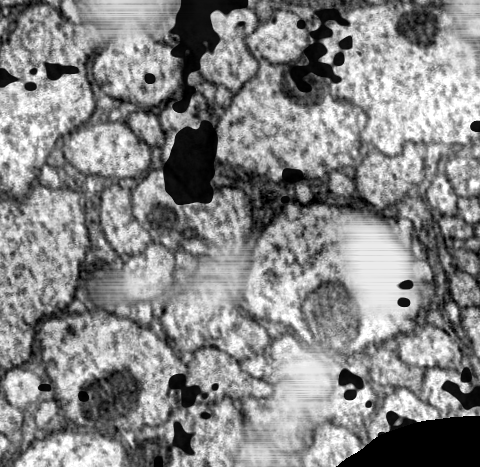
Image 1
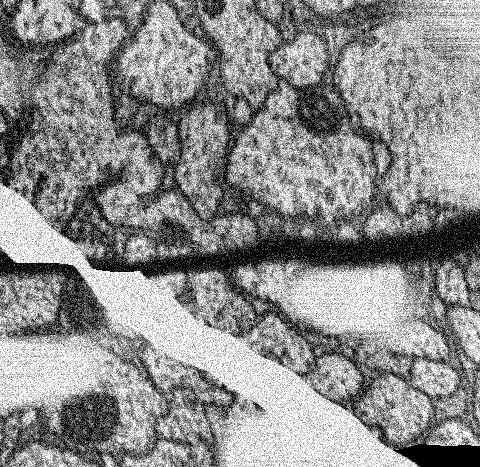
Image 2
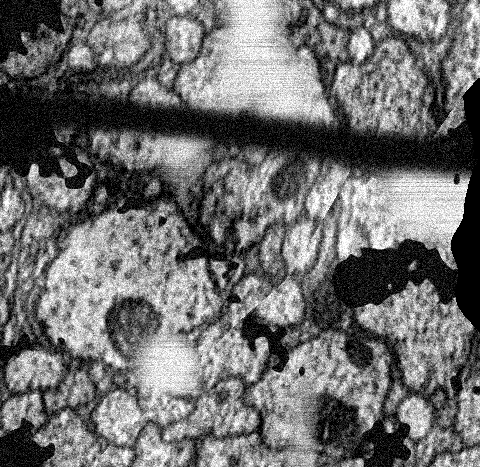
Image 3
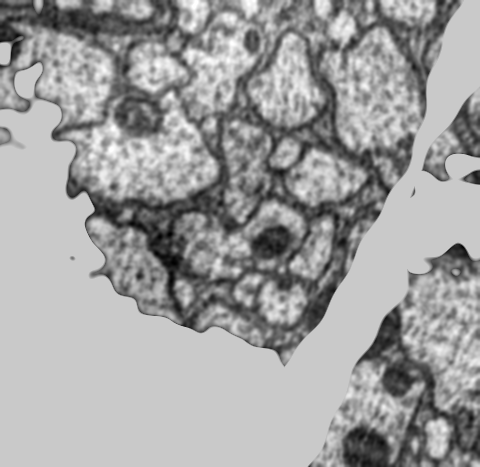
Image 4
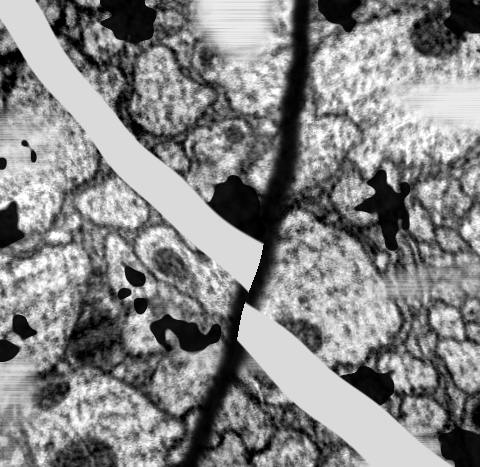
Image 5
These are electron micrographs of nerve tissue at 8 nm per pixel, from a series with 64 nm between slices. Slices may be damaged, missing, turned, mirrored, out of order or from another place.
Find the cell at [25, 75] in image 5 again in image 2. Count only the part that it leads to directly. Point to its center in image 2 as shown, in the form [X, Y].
[77, 138]

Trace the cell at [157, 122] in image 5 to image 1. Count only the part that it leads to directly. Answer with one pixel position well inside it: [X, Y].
[134, 68]

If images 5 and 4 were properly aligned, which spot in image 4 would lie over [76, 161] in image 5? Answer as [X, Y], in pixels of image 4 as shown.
[360, 131]

